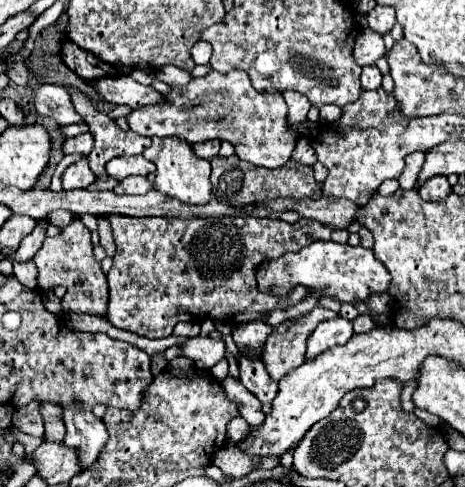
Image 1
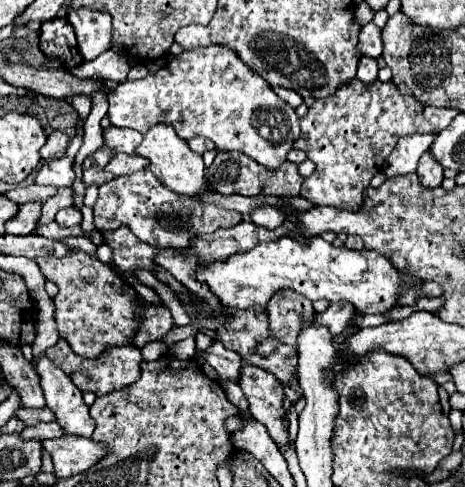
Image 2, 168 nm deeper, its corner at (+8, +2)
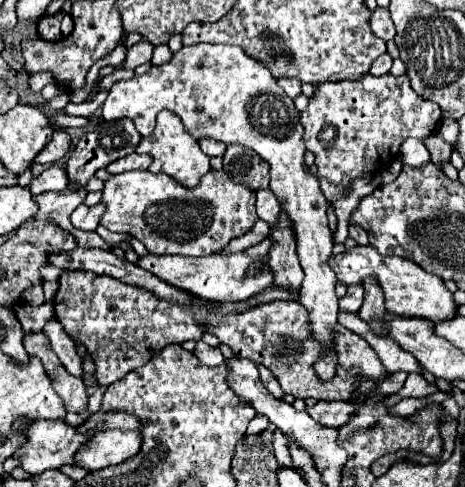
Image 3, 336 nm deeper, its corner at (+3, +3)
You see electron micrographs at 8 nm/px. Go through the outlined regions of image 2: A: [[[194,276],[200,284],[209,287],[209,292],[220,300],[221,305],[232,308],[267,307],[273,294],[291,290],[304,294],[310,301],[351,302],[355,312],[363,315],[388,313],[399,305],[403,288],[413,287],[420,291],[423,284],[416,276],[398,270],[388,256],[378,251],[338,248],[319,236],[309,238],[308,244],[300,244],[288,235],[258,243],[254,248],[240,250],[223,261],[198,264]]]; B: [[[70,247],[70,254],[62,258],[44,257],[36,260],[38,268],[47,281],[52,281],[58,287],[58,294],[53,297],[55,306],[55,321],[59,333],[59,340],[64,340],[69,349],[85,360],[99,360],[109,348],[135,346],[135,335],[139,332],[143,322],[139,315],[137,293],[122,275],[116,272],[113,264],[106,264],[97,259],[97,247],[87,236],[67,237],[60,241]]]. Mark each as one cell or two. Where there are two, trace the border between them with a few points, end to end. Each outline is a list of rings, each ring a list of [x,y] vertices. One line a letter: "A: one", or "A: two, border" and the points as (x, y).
A: one
B: two, border (71, 250), (77, 248), (96, 258)

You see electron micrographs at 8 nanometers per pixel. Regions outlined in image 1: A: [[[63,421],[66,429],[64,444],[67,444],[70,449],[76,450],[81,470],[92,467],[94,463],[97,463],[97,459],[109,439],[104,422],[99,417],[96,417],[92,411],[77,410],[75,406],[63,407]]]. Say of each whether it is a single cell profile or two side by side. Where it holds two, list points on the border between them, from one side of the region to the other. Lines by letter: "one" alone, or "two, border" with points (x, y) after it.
A: one

